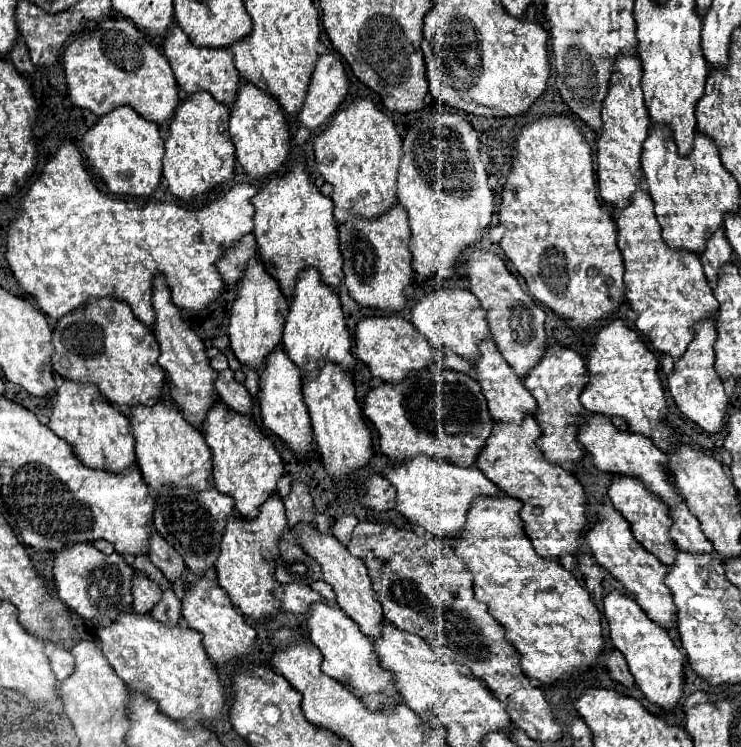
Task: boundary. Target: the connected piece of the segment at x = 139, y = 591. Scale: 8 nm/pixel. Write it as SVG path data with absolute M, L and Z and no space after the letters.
M136 573L132 579L132 593L134 593L134 605L132 609L136 613L150 613L156 605L156 601L160 601L160 587L156 581L152 581L148 575Z

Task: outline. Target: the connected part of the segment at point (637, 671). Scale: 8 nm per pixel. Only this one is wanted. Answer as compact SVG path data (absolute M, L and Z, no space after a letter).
M612 591L604 599L604 615L610 625L612 643L624 655L630 673L634 675L634 681L644 697L664 713L672 713L684 695L684 653L676 649L662 627L652 625L634 599L628 599L618 591Z

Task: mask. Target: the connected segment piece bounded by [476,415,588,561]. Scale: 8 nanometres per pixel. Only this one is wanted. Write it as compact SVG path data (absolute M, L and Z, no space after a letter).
M530 415L524 417L522 425L496 423L492 435L486 441L486 447L476 459L476 467L506 495L524 503L520 517L536 553L542 559L558 561L564 555L580 553L580 535L588 523L588 499L574 475L544 459L542 451L536 445L538 439L540 425Z

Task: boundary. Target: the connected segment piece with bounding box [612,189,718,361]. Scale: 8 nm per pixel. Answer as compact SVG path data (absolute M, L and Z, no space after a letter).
M638 189L632 195L628 207L614 209L612 213L618 225L618 247L626 269L626 299L638 315L636 327L648 337L656 351L678 361L694 337L694 325L704 319L714 319L718 309L718 301L708 287L700 259L688 251L670 249L664 243L660 237L660 223L654 215L652 197L644 189Z

